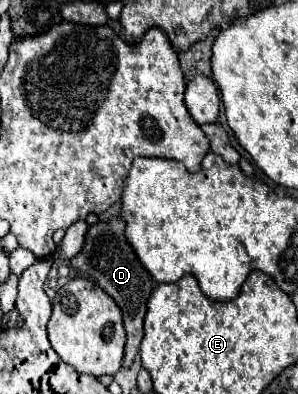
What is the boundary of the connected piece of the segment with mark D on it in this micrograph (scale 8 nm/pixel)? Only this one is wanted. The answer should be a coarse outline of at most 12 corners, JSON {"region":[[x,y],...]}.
{"region":[[114,216],[70,260],[124,314],[124,368],[144,338],[154,280]]}

